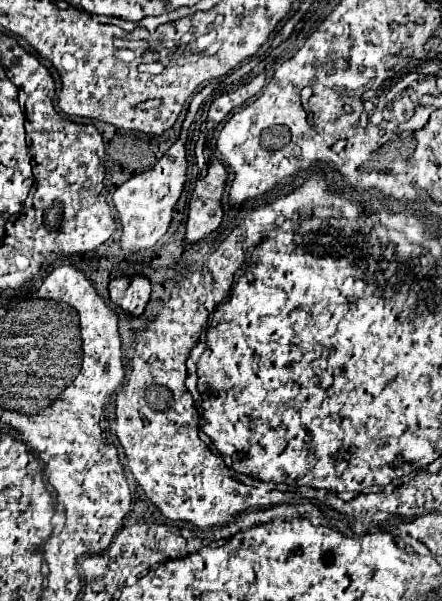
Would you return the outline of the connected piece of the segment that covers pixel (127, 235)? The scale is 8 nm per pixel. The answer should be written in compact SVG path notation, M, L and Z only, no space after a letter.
M213 83L208 84L193 96L182 124L179 139L163 154L163 158L151 170L133 176L131 180L127 180L123 186L119 186L115 190L113 202L115 202L115 208L117 208L119 218L121 218L121 226L123 226L123 234L121 234L123 250L129 250L129 252L147 250L147 248L155 246L155 242L167 232L169 222L171 222L173 206L177 204L177 200L179 200L179 196L181 196L181 192L185 188L185 180L187 180L185 145L189 128L205 99L213 92L214 86Z

